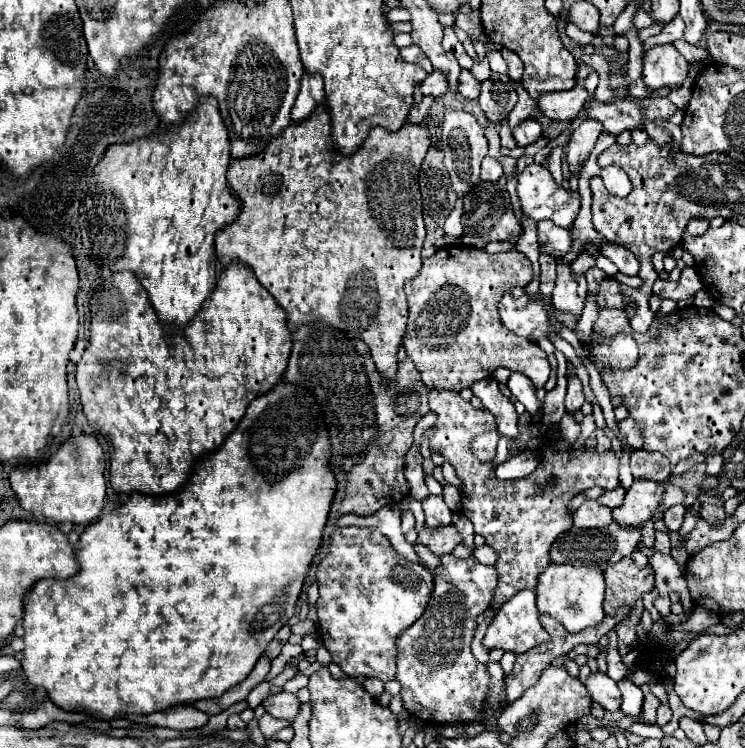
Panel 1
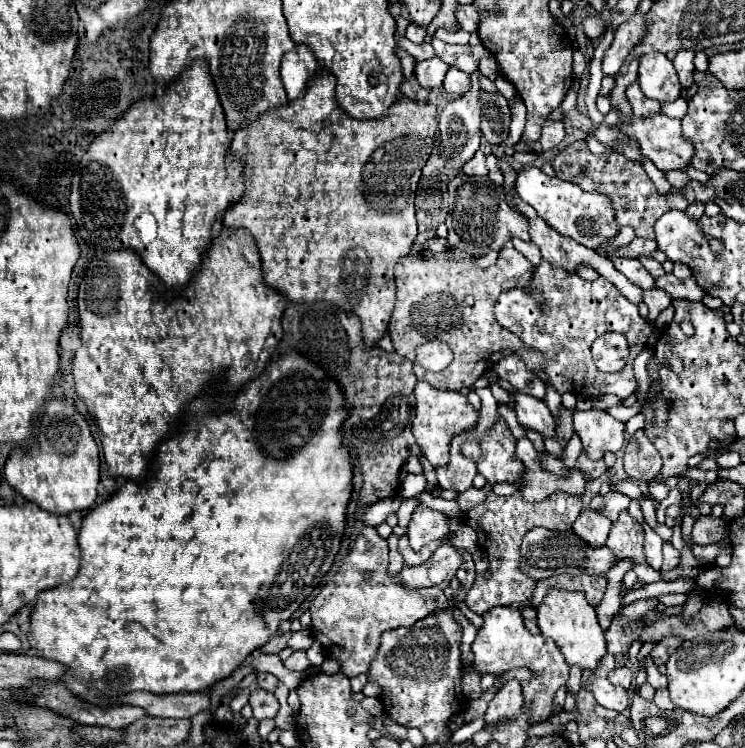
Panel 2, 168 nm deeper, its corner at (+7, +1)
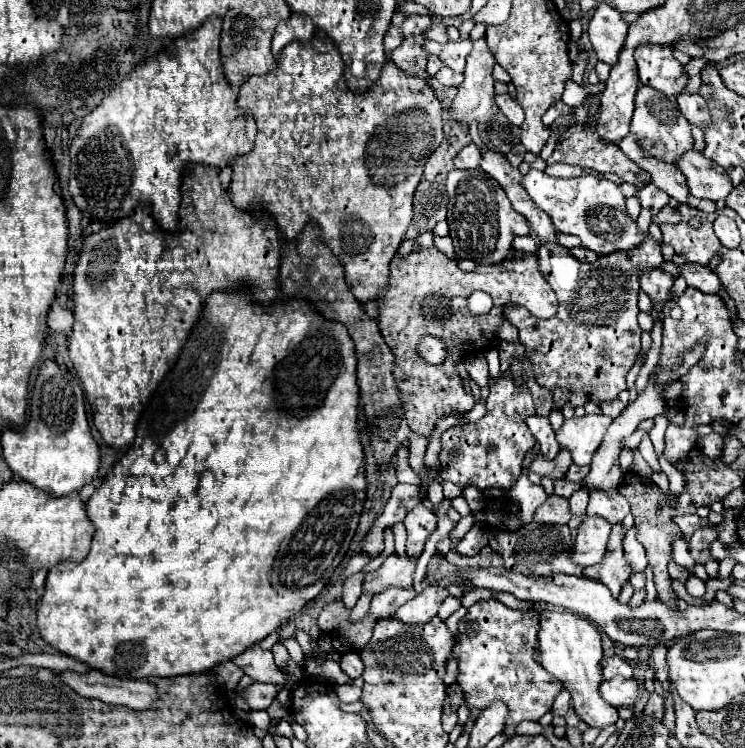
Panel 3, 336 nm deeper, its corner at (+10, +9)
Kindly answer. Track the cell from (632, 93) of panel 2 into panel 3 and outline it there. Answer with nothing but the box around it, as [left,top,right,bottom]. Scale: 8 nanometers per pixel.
[630,87,692,163]

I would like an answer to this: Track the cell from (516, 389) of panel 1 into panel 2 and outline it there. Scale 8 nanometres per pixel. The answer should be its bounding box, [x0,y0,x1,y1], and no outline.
[515,391,555,439]

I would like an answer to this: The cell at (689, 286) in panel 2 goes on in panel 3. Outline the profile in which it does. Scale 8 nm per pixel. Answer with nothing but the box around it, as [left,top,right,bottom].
[678,263,722,293]

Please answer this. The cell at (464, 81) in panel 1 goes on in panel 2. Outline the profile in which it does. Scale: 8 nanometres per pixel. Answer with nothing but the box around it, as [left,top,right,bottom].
[443,67,469,95]

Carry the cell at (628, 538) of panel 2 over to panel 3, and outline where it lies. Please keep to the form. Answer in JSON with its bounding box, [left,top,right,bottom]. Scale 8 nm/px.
[584,523,632,595]

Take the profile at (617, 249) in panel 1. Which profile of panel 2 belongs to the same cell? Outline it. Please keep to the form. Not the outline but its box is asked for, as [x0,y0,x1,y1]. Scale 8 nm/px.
[611,257,657,289]

